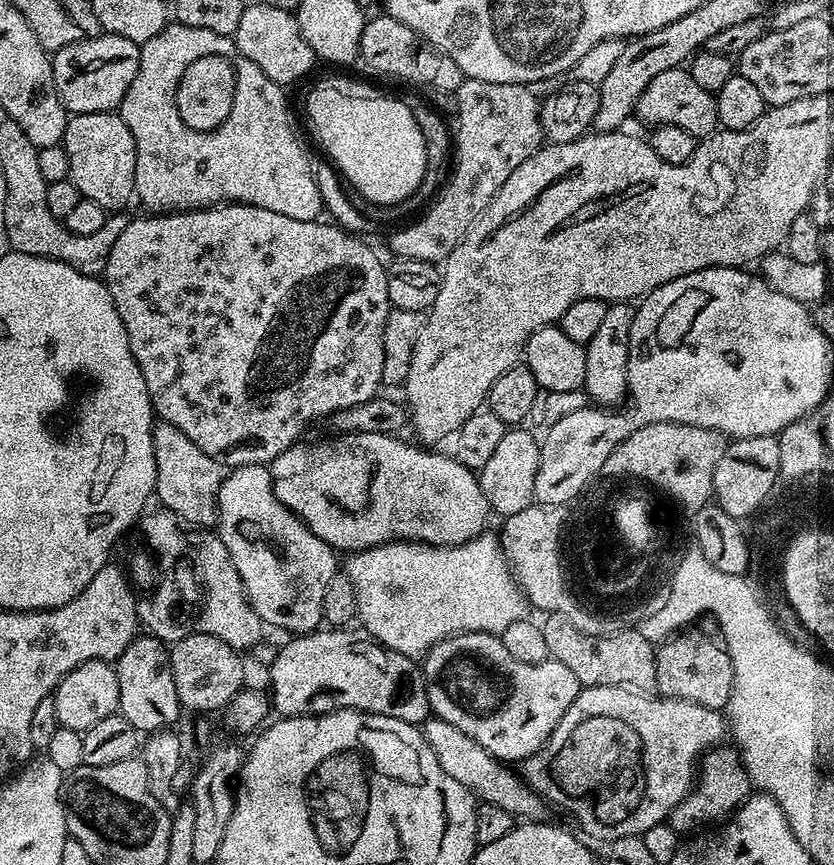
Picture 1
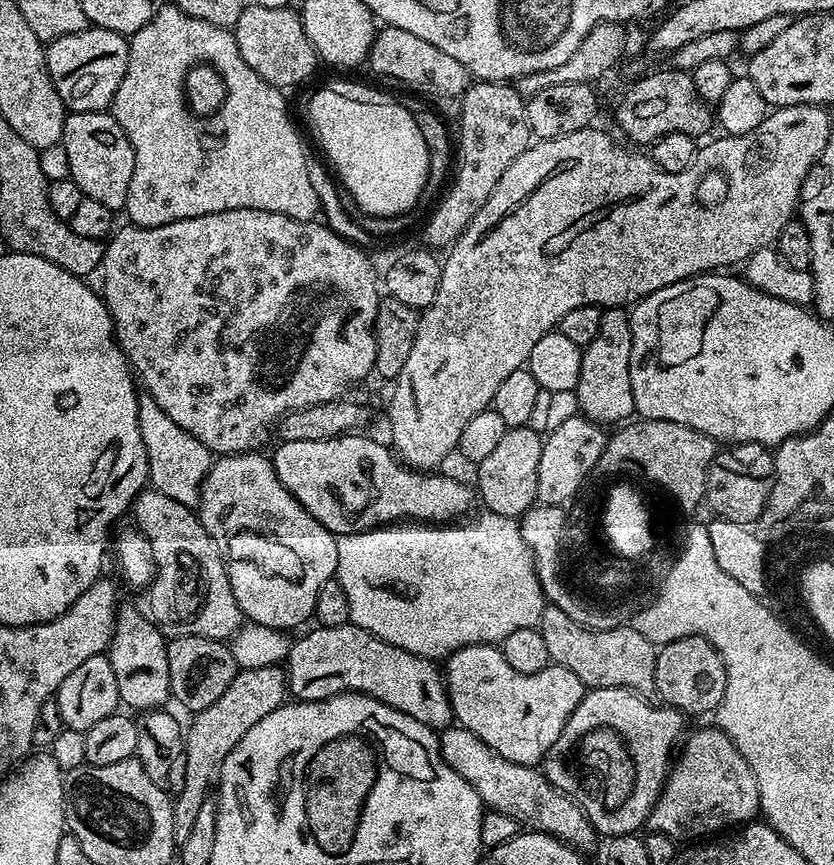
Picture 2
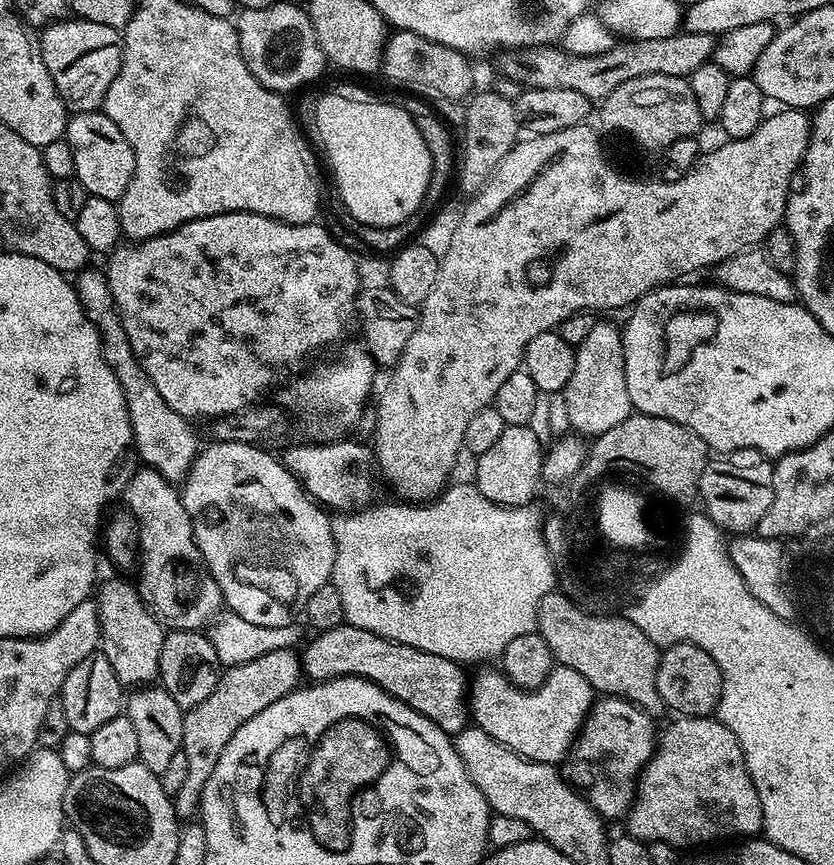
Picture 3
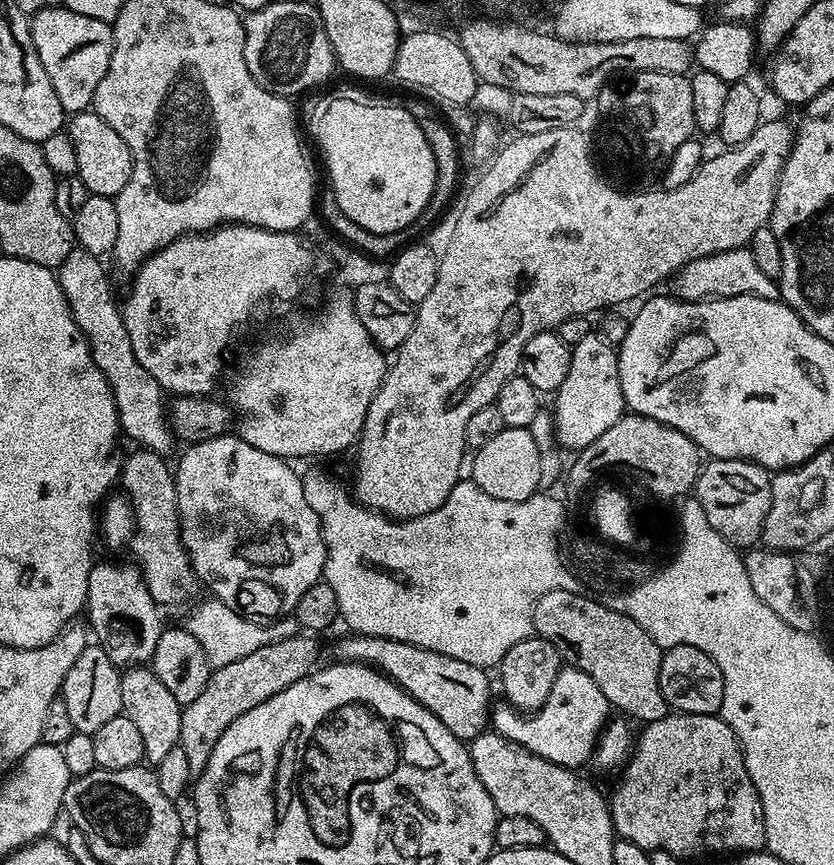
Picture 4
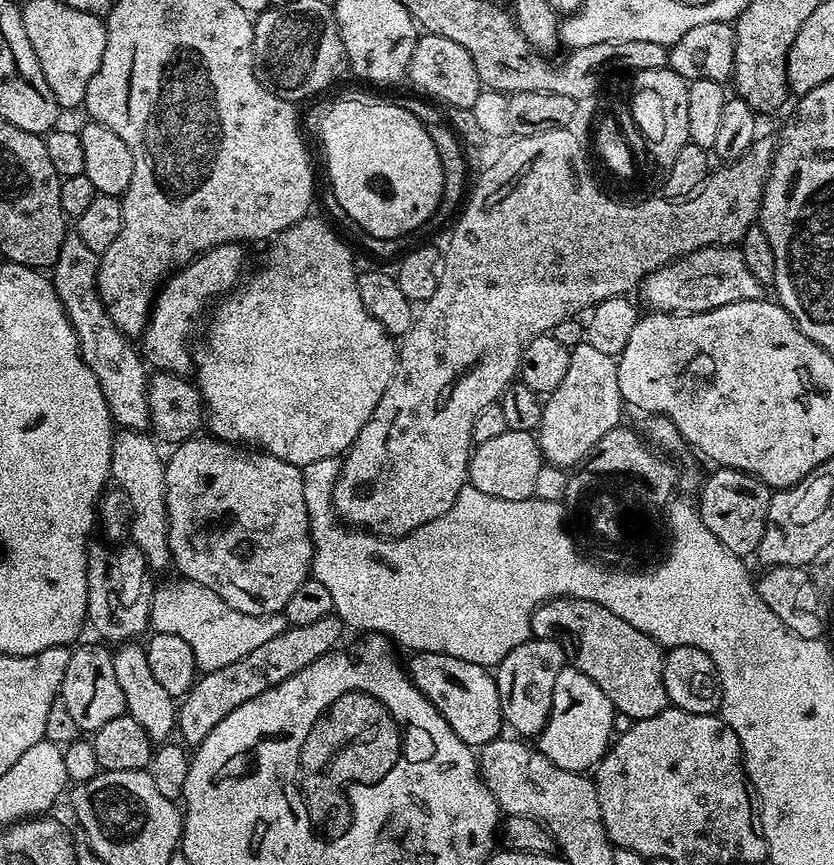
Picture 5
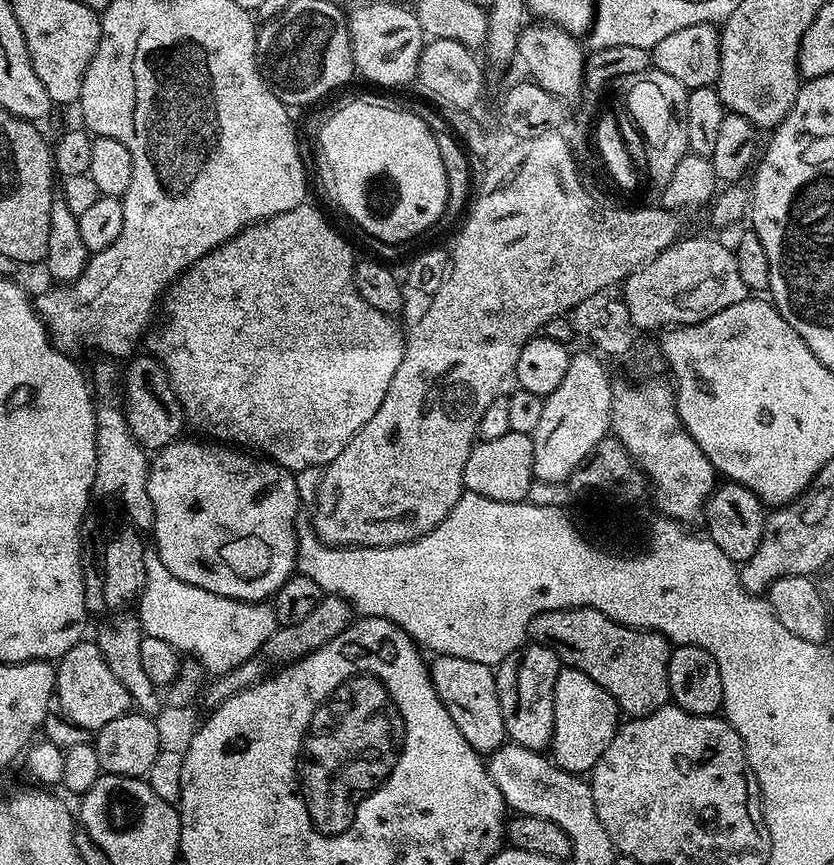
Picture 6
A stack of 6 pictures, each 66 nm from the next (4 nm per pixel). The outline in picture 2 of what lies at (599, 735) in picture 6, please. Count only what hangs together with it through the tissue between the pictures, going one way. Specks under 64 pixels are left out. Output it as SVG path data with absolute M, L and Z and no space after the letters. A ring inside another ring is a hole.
M471 644L447 657L442 675L452 703L452 715L459 727L470 730L502 758L536 766L558 742L570 714L582 702L586 691L578 674L552 664L534 674L522 674L506 662L495 644Z

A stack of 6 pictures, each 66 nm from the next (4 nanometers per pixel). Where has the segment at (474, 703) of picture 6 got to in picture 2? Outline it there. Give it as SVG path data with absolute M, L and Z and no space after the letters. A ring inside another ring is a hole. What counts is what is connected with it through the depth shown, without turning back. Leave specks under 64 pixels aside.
M351 622L333 628L316 626L313 629L313 632L306 633L301 640L296 638L291 641L286 659L288 690L296 700L328 700L340 692L362 692L422 722L427 728L443 730L453 723L452 703L448 700L448 689L441 669L433 661L426 659L425 656L410 654L398 646L390 646Z

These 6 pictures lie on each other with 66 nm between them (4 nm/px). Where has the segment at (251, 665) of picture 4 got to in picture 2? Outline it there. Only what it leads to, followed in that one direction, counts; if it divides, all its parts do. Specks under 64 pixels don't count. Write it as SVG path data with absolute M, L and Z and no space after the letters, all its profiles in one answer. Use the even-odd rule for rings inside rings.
M280 664L240 670L237 671L234 682L226 686L226 691L222 693L222 698L218 698L218 702L210 702L206 710L197 712L191 717L192 725L189 728L187 725L184 736L186 784L182 792L174 796L172 802L174 838L177 845L186 842L186 838L190 835L190 829L194 827L198 813L201 812L205 800L209 799L210 789L217 779L226 754L230 754L234 746L242 742L242 737L246 734L246 730L250 730L250 726L262 722L266 714L278 710L288 695L288 677Z

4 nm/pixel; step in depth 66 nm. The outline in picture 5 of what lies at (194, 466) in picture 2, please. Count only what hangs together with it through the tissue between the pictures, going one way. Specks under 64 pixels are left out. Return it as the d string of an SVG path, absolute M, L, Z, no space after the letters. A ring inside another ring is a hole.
M75 234L65 235L62 250L58 250L58 262L50 270L50 279L58 298L62 302L68 321L72 323L73 330L80 343L80 356L90 366L94 378L98 378L98 386L102 388L102 398L106 398L106 406L112 415L113 425L124 430L144 430L149 427L148 389L150 372L131 339L121 332L112 321L107 308L100 301L100 292L96 289L96 275L100 269L100 257L82 238Z

